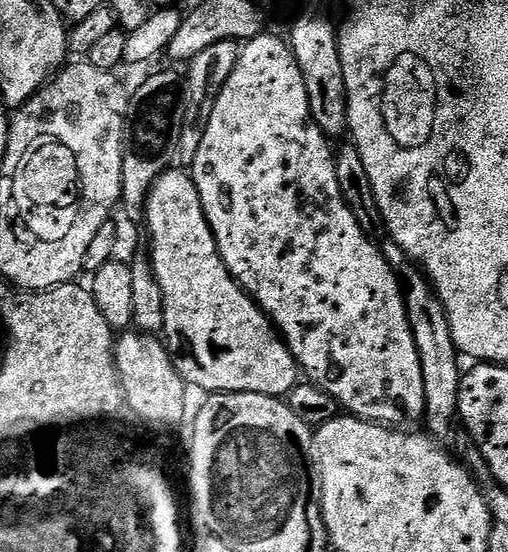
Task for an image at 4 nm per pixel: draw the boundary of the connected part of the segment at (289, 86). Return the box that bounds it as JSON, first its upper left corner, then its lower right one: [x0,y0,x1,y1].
[191,35,425,426]

